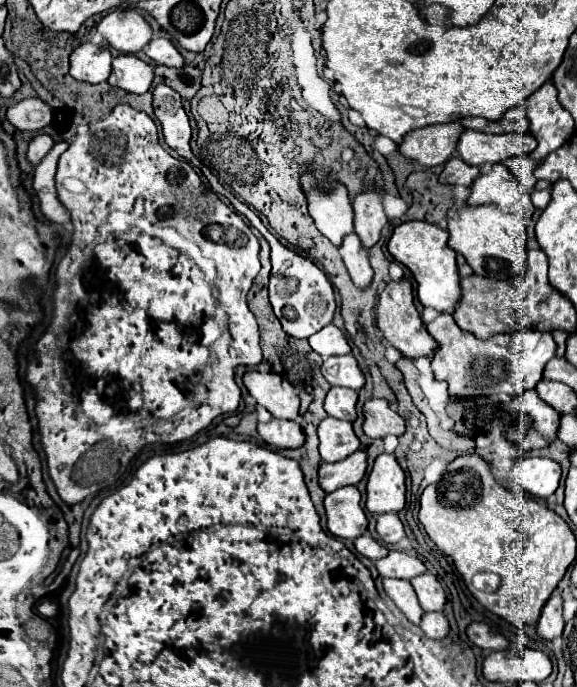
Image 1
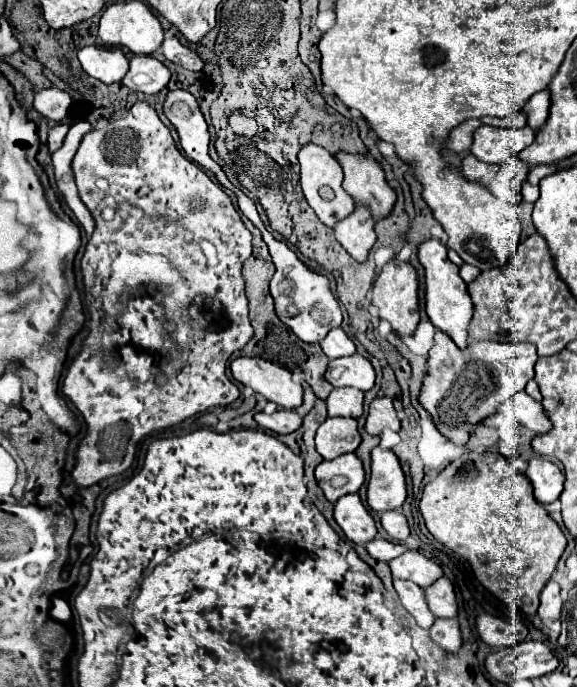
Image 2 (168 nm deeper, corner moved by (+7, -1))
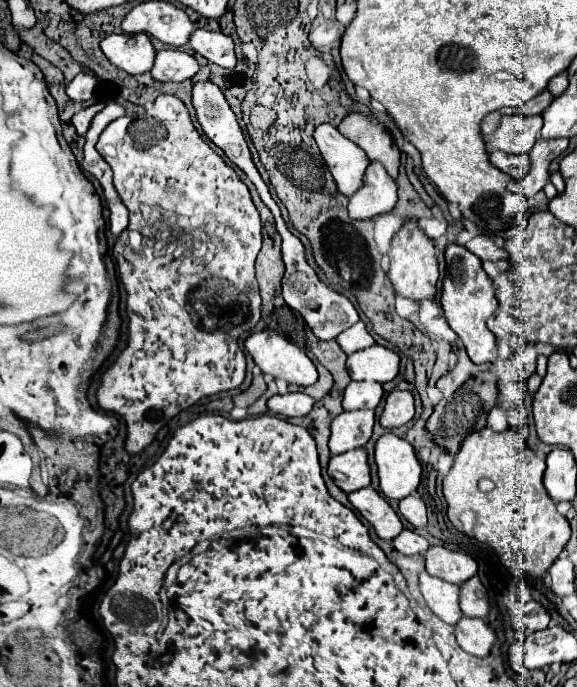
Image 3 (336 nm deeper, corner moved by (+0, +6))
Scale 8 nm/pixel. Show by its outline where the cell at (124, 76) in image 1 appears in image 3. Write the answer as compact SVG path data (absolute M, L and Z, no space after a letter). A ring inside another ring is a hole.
M167 48L159 50L151 68L151 78L157 82L183 82L191 78L199 70L199 64L195 62L195 56Z

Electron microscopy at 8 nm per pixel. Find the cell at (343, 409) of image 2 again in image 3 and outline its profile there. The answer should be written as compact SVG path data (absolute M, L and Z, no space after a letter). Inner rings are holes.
M349 382L343 392L343 410L375 408L383 398L383 388L377 382Z

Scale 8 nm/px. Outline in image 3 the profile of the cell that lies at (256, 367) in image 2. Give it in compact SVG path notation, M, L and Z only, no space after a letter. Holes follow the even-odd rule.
M275 332L251 334L245 340L245 350L263 374L297 386L311 386L317 382L317 370L309 356Z

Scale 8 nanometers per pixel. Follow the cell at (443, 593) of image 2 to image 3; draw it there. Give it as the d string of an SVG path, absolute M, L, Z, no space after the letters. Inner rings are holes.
M473 576L467 582L463 582L459 588L461 588L459 606L461 606L463 614L471 616L471 618L485 618L489 612L489 604L487 604L485 588L479 582L479 578Z

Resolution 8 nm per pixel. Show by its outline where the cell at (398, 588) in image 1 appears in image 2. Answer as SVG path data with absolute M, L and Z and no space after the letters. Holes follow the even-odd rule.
M396 579L394 581L394 589L398 591L398 597L402 601L402 605L412 613L412 617L418 621L420 627L430 629L434 625L434 613L428 609L426 597L424 597L424 589L418 587L416 583L410 581L402 581Z

